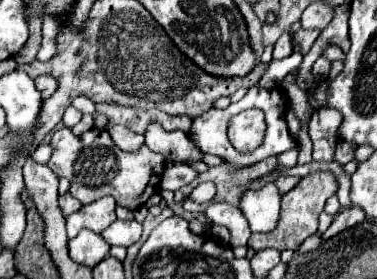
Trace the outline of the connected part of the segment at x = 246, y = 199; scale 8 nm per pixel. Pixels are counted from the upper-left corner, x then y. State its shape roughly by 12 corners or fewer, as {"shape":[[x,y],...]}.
{"shape":[[275,184],[243,192],[239,208],[251,232],[277,226]]}

